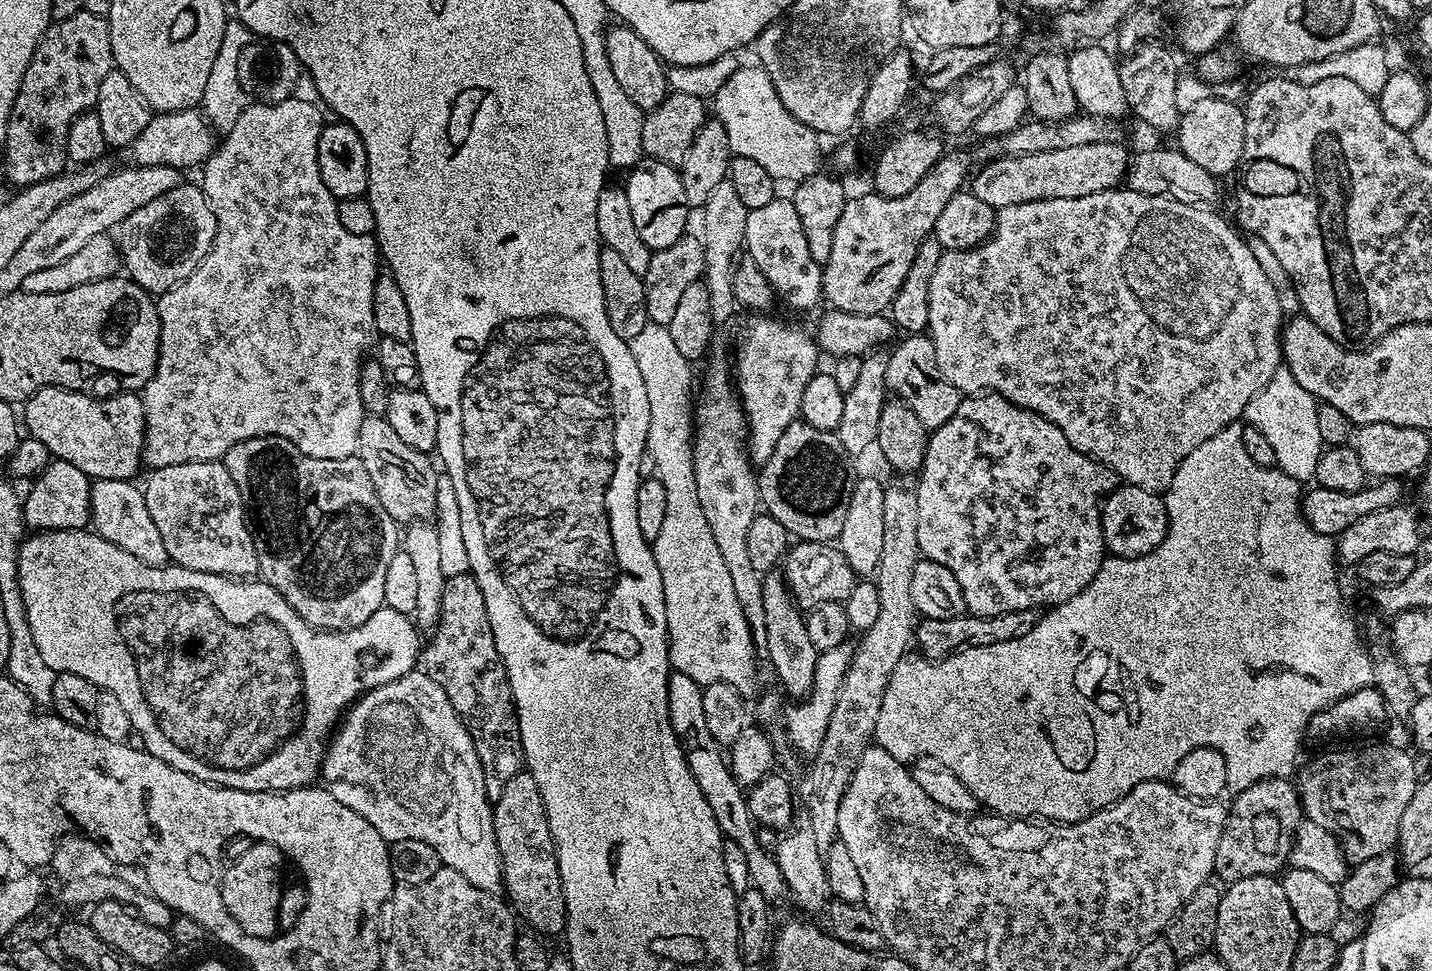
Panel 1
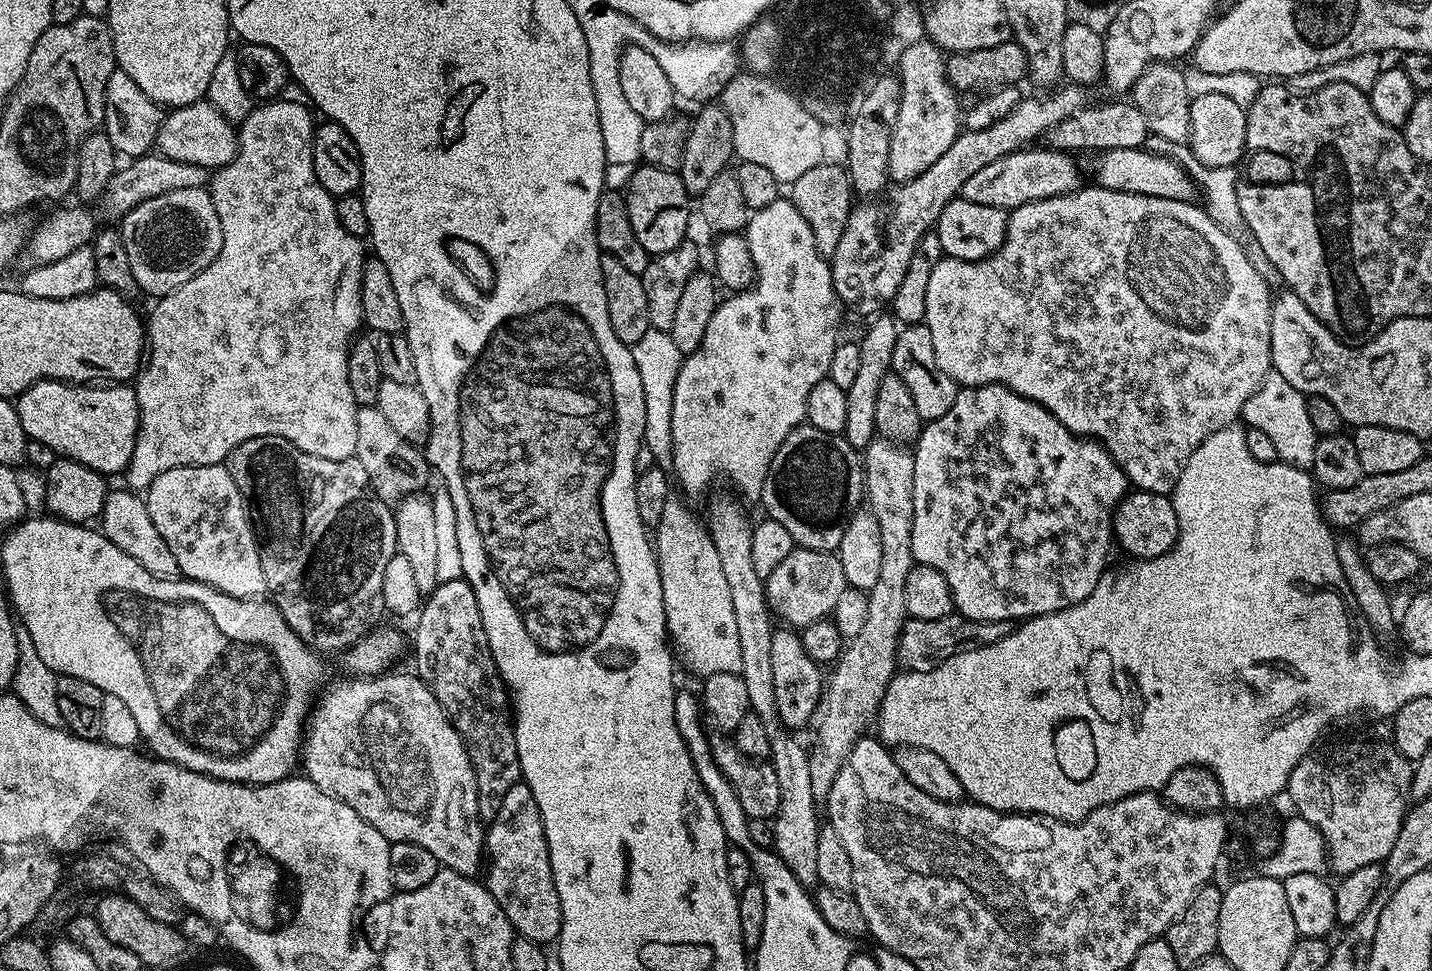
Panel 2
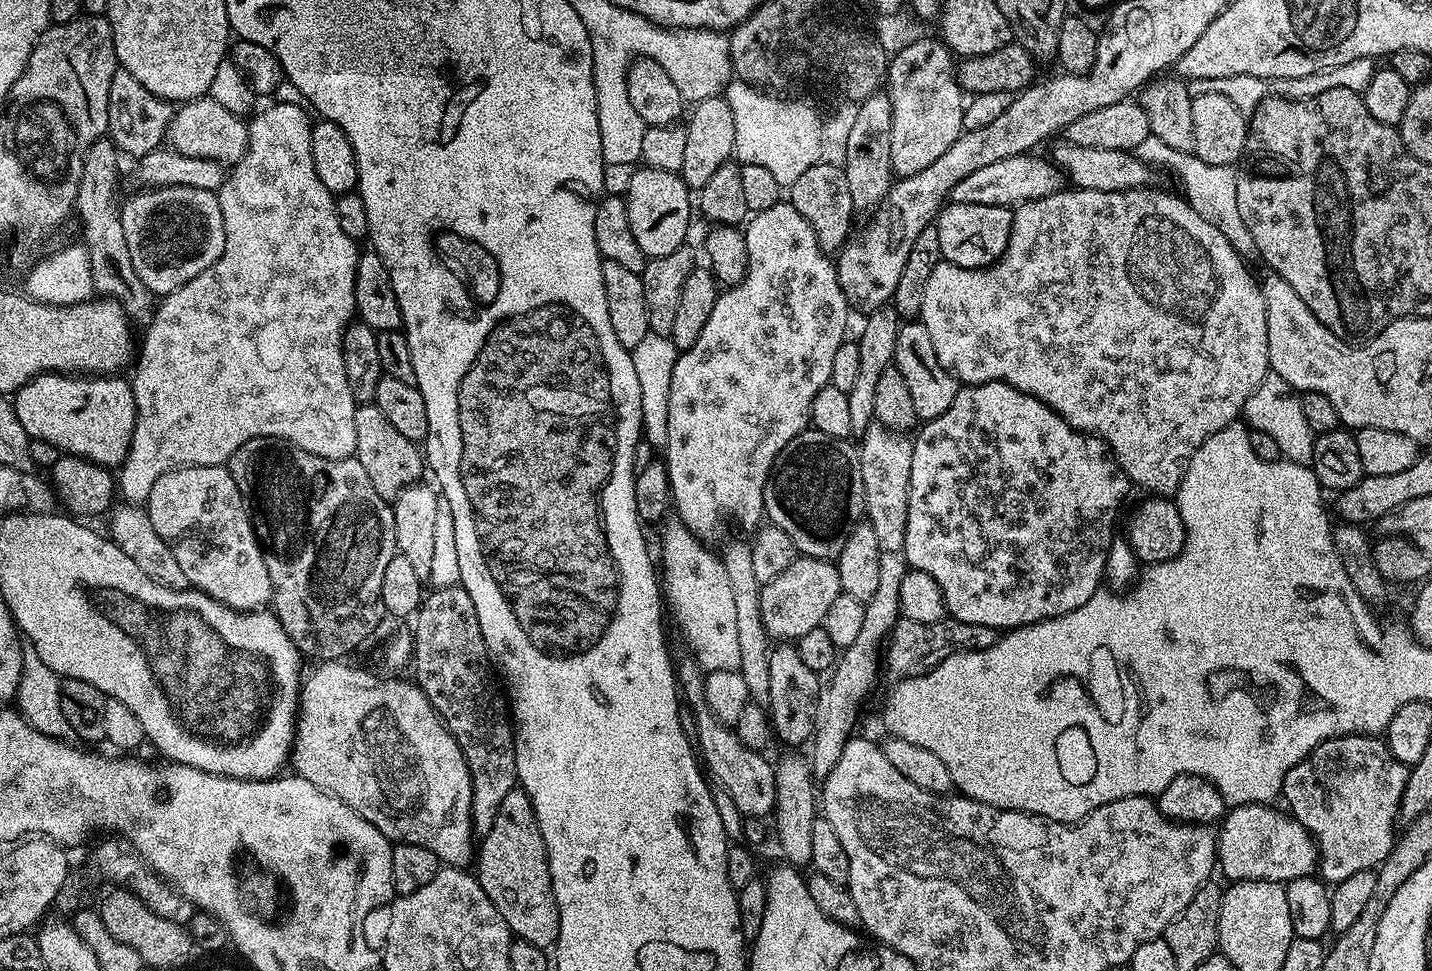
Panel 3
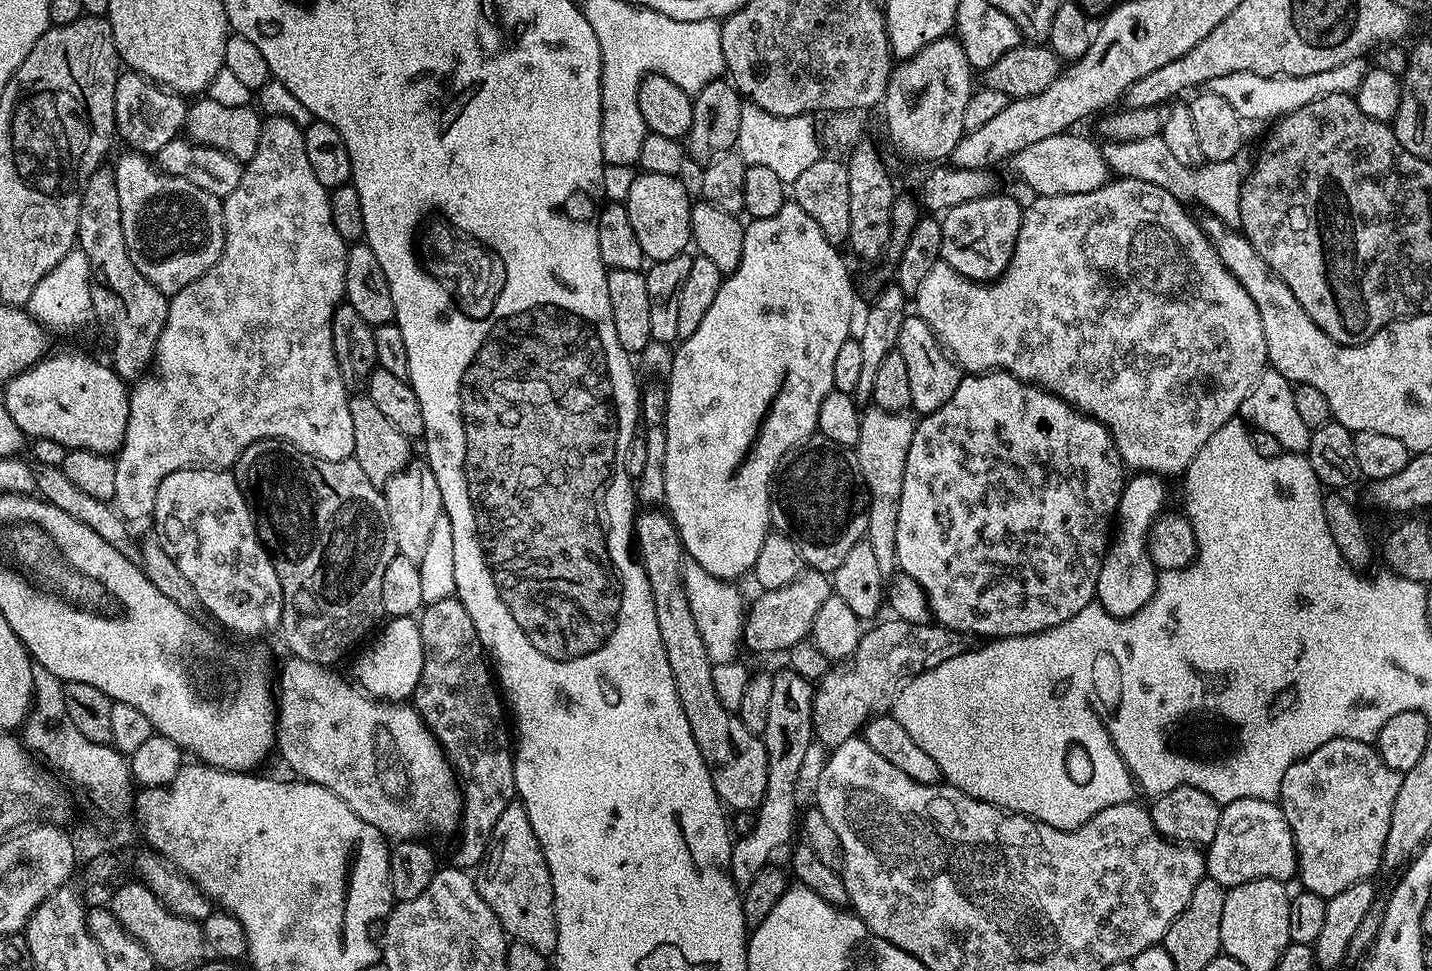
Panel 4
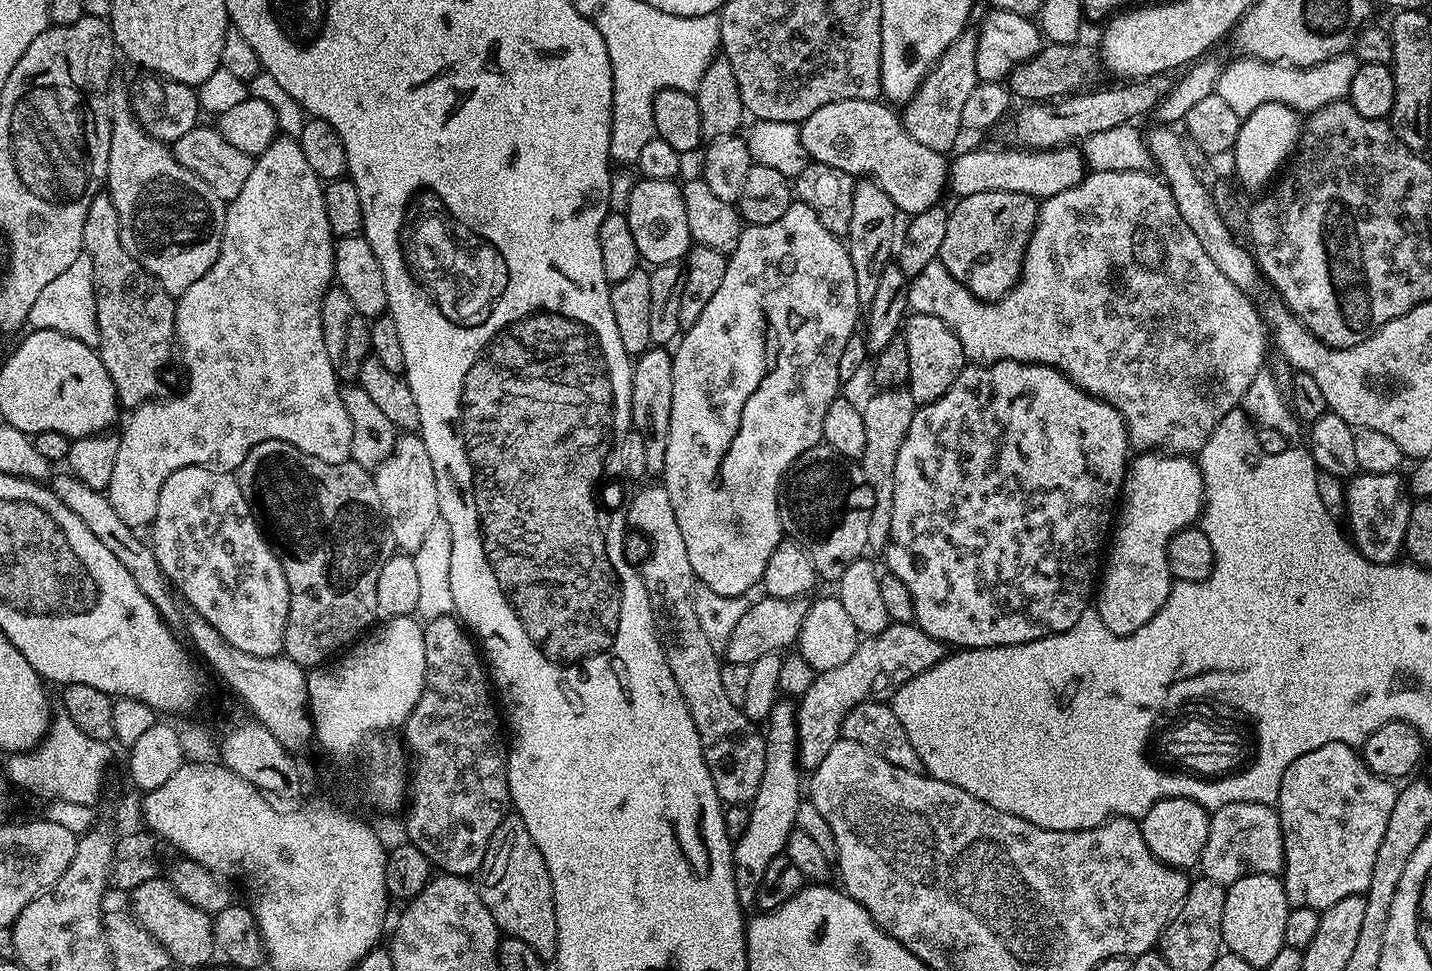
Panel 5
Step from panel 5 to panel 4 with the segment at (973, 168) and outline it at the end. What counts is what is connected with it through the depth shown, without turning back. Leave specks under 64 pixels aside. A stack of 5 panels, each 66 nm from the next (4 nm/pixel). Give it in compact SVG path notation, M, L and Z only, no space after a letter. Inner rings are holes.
M1075 131L1059 132L1050 138L1042 138L1042 142L1034 142L1034 146L1026 146L1026 150L1018 150L1009 157L1006 167L1028 188L1033 188L1036 196L1061 196L1062 194L1086 194L1090 190L1098 190L1109 183L1110 171L1101 145L1095 144L1088 136L1075 136Z

